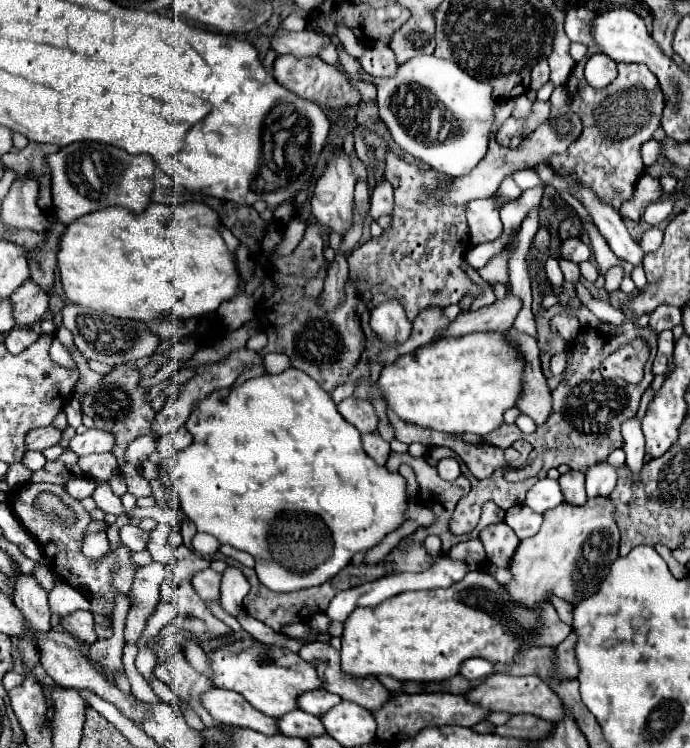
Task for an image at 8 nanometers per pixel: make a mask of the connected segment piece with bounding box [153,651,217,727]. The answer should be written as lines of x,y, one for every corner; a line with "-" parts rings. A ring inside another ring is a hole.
177,651
175,655
171,655
165,663
157,663
155,665
155,677
161,679
163,683
167,683
171,689
175,689
175,693
185,699
201,717
201,721
205,723
205,727
213,727
213,723
217,723
201,705
199,705
199,695
207,689
213,687
213,683
201,675
199,671
195,671
189,661
185,659
183,651

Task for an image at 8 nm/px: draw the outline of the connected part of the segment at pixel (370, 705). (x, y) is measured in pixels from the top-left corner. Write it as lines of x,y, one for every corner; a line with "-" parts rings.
315,641
315,643
305,643
299,649
299,655
307,661
313,659
321,659
325,663
321,663
317,667
319,677
323,679
323,689
337,693
339,697
353,701
365,709
377,709
381,703
385,703
389,699
389,691
377,681
377,677
355,677
355,675
347,675
341,669
341,657
339,651
331,647
331,643
323,643
323,641

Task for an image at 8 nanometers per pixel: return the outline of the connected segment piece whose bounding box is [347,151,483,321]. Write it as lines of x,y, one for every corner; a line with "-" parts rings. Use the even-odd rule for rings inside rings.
387,151
385,179
395,189
395,205
391,213
391,225
381,237
369,239
359,249
353,249
347,257
351,279
363,275
371,283
371,291
359,293
369,309
395,297
403,303
409,321
427,307
449,307
459,303
463,295
481,297
483,289
463,273
463,255
469,251
469,231
465,221
465,207
443,207
439,203
423,201
423,191
445,181
447,175
435,169
419,169
405,163
397,153

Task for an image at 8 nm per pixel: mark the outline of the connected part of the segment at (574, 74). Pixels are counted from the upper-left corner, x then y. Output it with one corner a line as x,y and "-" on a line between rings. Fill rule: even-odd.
585,55
585,59
573,67
565,83
571,99
571,111
579,115
583,131
565,153
551,155
549,163
555,171
571,173
583,183
591,183
593,191
605,203
619,209
623,199
631,197
635,183
645,169
641,159
641,145
653,139
653,133
661,127
665,97
657,77
643,63
619,63
619,75
613,85
603,89
589,87
583,77
583,65
587,59
589,57

